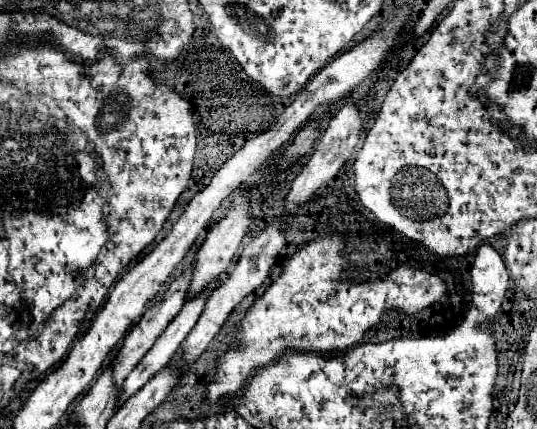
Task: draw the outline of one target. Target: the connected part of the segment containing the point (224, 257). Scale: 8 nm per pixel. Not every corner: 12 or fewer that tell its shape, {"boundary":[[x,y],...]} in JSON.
{"boundary":[[237,193],[197,251],[185,301],[227,271],[251,223]]}

